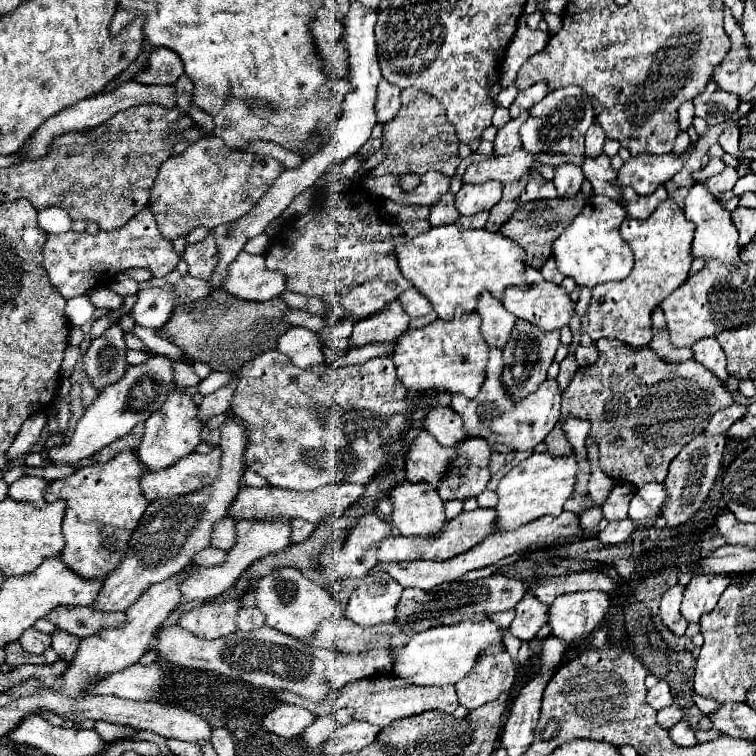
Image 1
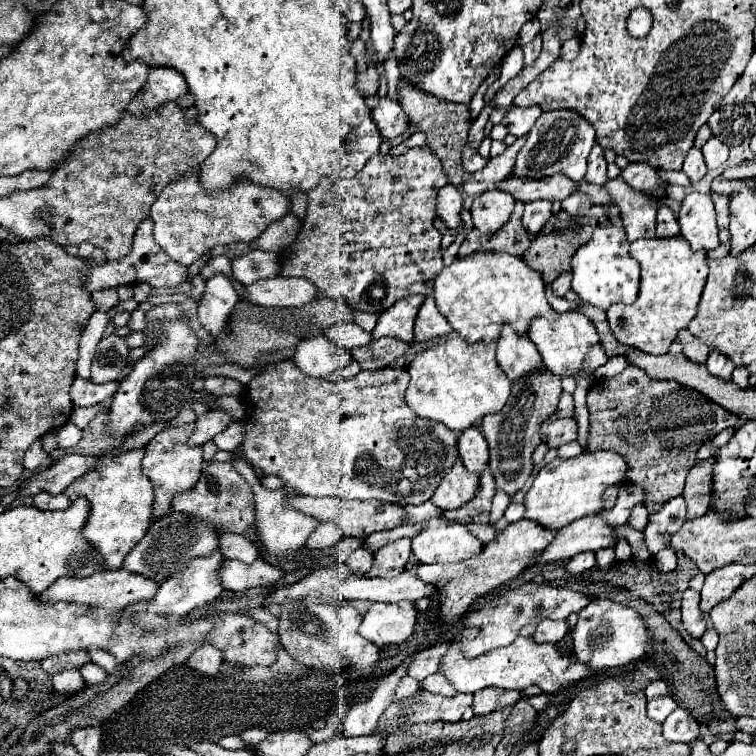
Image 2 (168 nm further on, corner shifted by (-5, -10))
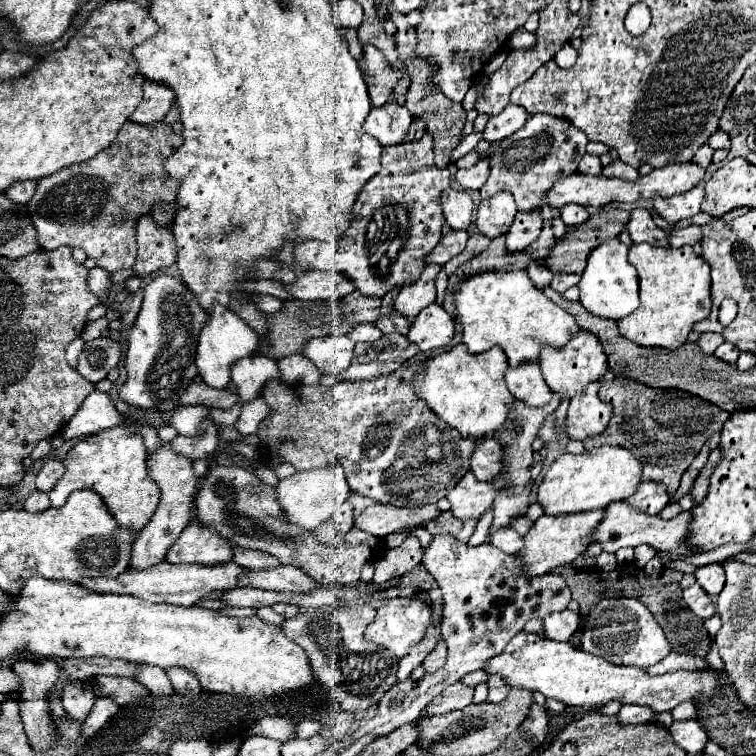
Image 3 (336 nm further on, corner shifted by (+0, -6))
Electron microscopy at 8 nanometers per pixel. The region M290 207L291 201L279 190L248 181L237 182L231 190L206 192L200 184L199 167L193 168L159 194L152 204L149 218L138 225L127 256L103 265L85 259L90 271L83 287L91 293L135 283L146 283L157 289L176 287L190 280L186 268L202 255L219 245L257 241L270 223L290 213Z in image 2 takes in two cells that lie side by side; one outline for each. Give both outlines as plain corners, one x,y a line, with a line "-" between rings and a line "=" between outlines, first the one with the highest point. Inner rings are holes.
197,167
186,173
184,177
177,178
176,181
166,186
166,189
163,190
162,194
159,194
152,204
149,218
153,223
156,244
172,260
188,267
216,246
257,241
270,223
290,213
290,207
291,201
288,201
288,198
279,190
256,186
255,183
248,181
237,182
231,190
206,192
200,184
199,167
=
145,218
138,225
136,233
134,233
133,246
131,252
124,256
122,260
107,261
103,265
94,263
94,260
85,259
89,264
90,271
88,271
83,287
91,293
117,288
123,284
146,283
154,288
173,288
176,287
188,278
187,266
172,260
166,252
156,244
153,233
153,223
151,218

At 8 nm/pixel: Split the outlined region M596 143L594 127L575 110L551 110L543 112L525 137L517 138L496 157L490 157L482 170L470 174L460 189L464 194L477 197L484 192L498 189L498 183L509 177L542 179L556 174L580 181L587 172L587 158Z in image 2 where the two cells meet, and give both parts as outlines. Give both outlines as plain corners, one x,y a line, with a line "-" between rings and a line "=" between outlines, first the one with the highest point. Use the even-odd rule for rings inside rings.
575,110
543,112
525,136
511,176
523,179
542,179
556,174
580,181
587,172
587,158
596,143
594,127
=
525,137
517,138
512,146
508,146
496,157
490,157
482,170
470,174
460,189
464,194
477,197
484,192
498,189
498,183
509,177
514,168
519,150
524,146

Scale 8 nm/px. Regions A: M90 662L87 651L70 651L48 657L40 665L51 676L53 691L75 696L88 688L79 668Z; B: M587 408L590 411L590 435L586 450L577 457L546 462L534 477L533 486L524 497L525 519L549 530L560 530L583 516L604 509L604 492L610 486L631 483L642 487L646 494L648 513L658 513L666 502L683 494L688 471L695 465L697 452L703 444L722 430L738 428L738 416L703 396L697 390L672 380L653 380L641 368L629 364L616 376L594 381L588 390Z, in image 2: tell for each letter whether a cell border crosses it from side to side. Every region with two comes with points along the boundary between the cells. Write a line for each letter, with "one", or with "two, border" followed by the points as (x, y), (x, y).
A: two, border (78, 669), (65, 669), (51, 677)
B: two, border (587, 451), (609, 449), (619, 453), (627, 463), (625, 482)

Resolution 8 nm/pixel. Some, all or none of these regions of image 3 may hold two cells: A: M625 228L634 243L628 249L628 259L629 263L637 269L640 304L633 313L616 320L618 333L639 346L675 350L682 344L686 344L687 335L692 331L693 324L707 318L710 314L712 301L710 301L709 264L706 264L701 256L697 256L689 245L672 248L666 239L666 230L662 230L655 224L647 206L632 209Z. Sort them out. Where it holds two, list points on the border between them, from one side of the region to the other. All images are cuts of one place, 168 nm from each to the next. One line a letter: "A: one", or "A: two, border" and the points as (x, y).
A: two, border (634, 243), (644, 241), (650, 245), (669, 246)

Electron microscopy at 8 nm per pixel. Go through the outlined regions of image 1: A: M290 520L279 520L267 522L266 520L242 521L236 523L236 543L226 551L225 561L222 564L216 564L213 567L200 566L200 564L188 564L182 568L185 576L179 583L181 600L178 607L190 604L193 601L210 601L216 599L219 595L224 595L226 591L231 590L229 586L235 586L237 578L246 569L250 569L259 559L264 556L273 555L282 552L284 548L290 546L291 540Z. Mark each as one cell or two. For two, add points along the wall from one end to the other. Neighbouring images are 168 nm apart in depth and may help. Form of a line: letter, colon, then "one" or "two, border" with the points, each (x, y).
A: one

